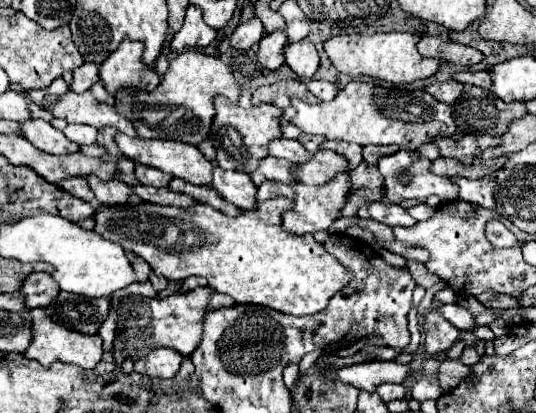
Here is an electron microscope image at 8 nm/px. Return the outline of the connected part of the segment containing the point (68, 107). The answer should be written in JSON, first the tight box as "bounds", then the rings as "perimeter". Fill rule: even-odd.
{"bounds":[47,91,139,137],"perimeter":[[[91,91],[81,95],[65,93],[61,101],[53,107],[47,107],[47,111],[51,111],[55,117],[63,117],[67,123],[87,123],[97,129],[115,127],[119,133],[139,137],[133,123],[125,115],[119,115],[109,103],[99,103]]]}

